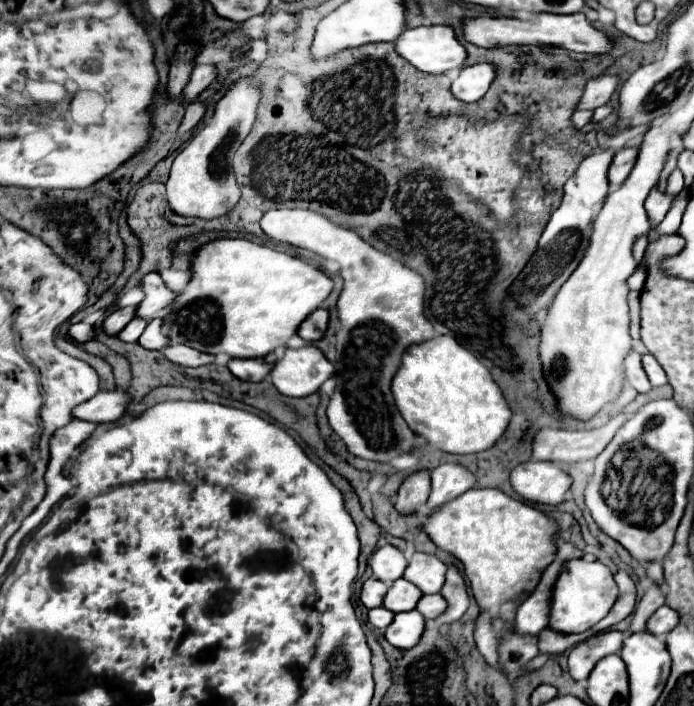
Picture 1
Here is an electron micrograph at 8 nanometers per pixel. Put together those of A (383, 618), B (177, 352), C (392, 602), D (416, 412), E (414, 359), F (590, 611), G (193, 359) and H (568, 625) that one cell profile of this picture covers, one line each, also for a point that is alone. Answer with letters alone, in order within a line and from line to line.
A
B G
C
D E
F H

